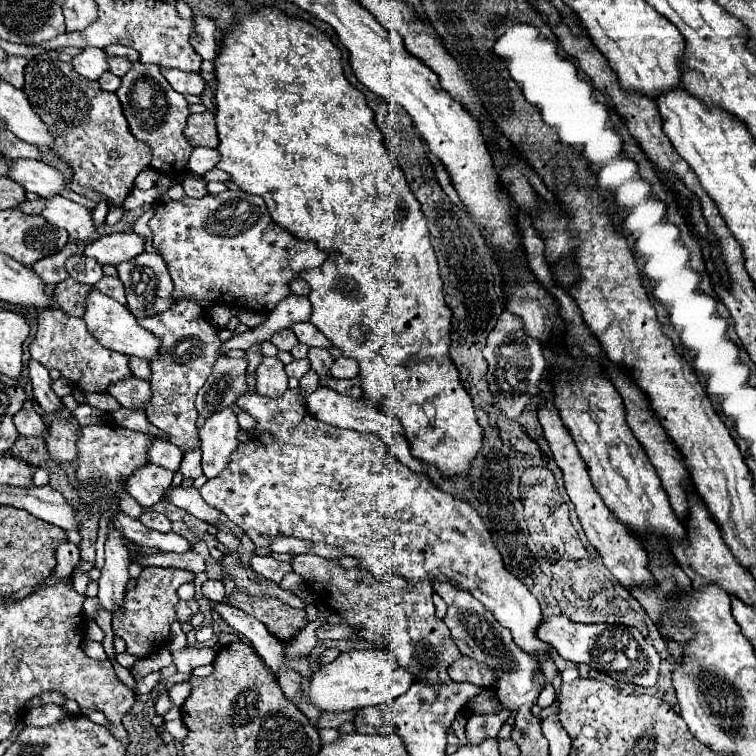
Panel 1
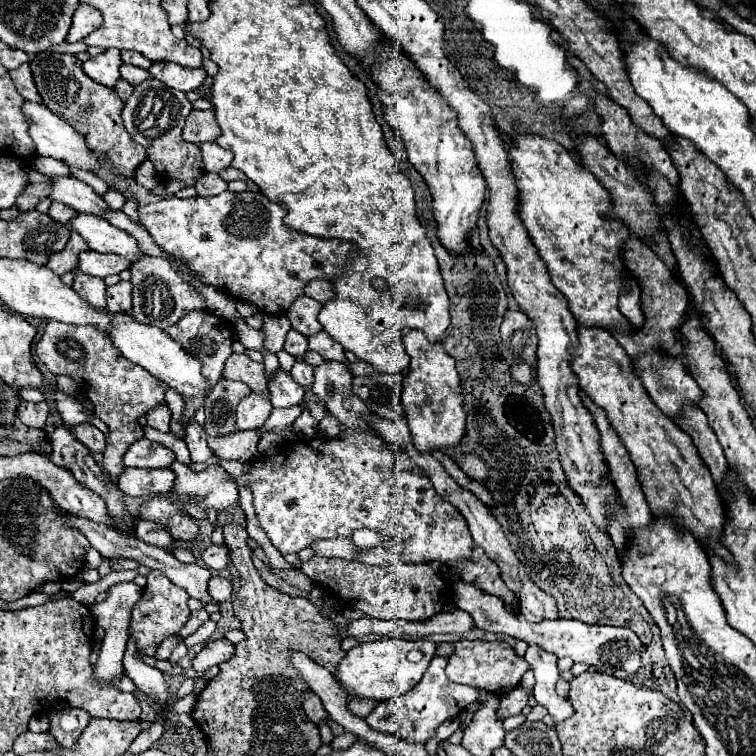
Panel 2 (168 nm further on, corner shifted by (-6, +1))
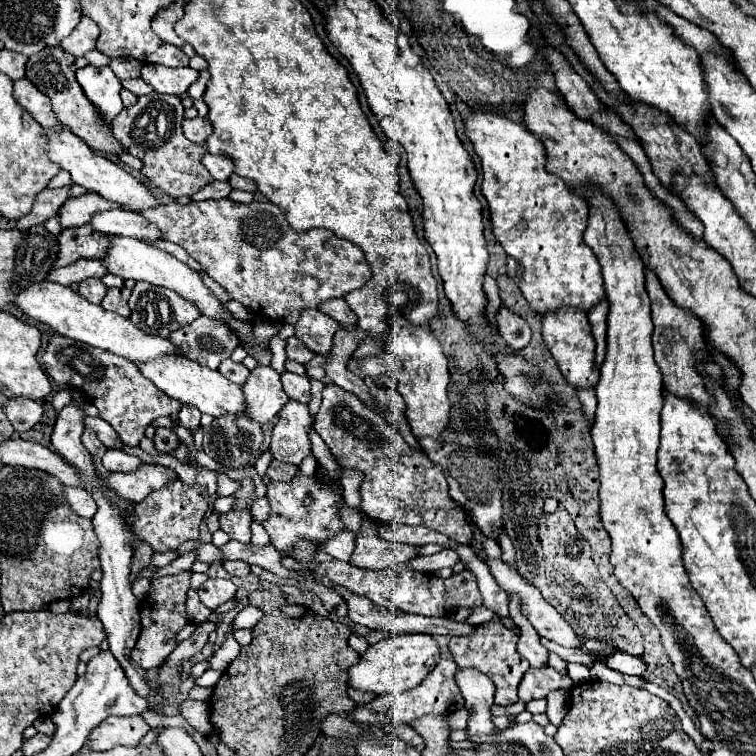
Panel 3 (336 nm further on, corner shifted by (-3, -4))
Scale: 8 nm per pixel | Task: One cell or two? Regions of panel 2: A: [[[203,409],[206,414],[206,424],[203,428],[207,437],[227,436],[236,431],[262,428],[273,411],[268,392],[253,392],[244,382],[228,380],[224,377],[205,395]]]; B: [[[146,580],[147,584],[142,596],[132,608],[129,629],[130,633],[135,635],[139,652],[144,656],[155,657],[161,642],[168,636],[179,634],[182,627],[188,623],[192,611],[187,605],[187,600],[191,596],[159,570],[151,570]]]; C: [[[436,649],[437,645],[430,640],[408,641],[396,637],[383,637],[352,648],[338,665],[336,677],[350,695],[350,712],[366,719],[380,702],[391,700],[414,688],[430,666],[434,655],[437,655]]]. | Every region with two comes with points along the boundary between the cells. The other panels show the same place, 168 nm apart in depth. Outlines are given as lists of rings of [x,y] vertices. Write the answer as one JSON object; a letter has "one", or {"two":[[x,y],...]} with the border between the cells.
{"A":{"two":[[250,390],[237,404],[235,410],[235,426],[238,430]]},"B":"one","C":{"two":[[350,697],[367,697],[379,702]]}}

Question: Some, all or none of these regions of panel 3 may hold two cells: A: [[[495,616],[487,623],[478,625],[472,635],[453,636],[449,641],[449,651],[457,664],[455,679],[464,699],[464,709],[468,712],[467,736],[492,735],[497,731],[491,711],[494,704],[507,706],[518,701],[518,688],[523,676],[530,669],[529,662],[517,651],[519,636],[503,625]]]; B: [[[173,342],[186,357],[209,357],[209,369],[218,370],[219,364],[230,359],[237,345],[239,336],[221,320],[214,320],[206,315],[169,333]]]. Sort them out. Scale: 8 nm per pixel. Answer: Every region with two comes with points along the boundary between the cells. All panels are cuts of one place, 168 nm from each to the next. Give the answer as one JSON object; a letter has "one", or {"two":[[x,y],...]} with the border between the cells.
{"A":{"two":[[458,669],[476,668],[482,672],[494,685],[494,703]]},"B":"one"}

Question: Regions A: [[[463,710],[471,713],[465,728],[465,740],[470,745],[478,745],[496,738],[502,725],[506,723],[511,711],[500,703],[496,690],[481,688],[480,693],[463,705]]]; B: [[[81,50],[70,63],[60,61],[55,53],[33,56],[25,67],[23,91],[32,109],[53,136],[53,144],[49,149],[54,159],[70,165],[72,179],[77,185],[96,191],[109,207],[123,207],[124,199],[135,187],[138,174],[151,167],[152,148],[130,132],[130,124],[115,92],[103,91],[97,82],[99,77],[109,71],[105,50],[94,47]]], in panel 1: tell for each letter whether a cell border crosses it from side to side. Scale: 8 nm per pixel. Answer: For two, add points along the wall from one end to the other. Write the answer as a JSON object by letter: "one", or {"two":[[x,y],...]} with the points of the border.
{"A":{"two":[[504,707],[499,712],[471,714]]},"B":{"two":[[71,62],[71,66],[80,74],[96,80]]}}

